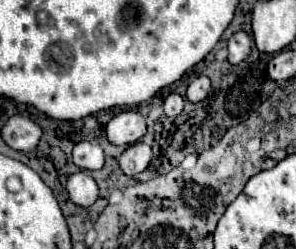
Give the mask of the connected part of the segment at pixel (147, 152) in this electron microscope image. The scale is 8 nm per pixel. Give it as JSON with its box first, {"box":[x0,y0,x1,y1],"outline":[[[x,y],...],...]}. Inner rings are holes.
{"box":[119,141,151,177],"outline":[[[139,141],[139,143],[129,145],[123,151],[123,155],[119,157],[119,167],[123,169],[125,175],[133,177],[133,175],[145,171],[147,165],[149,165],[149,161],[151,161],[151,147],[147,143]]]}

